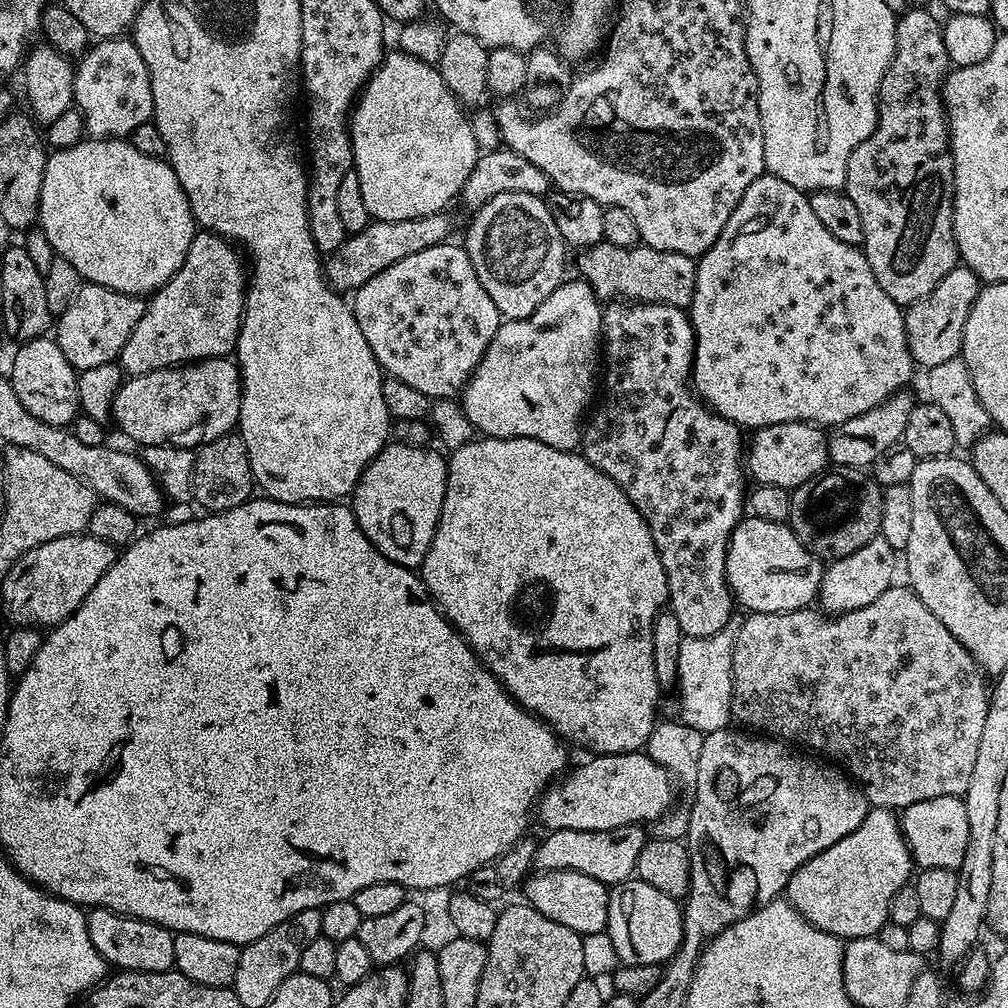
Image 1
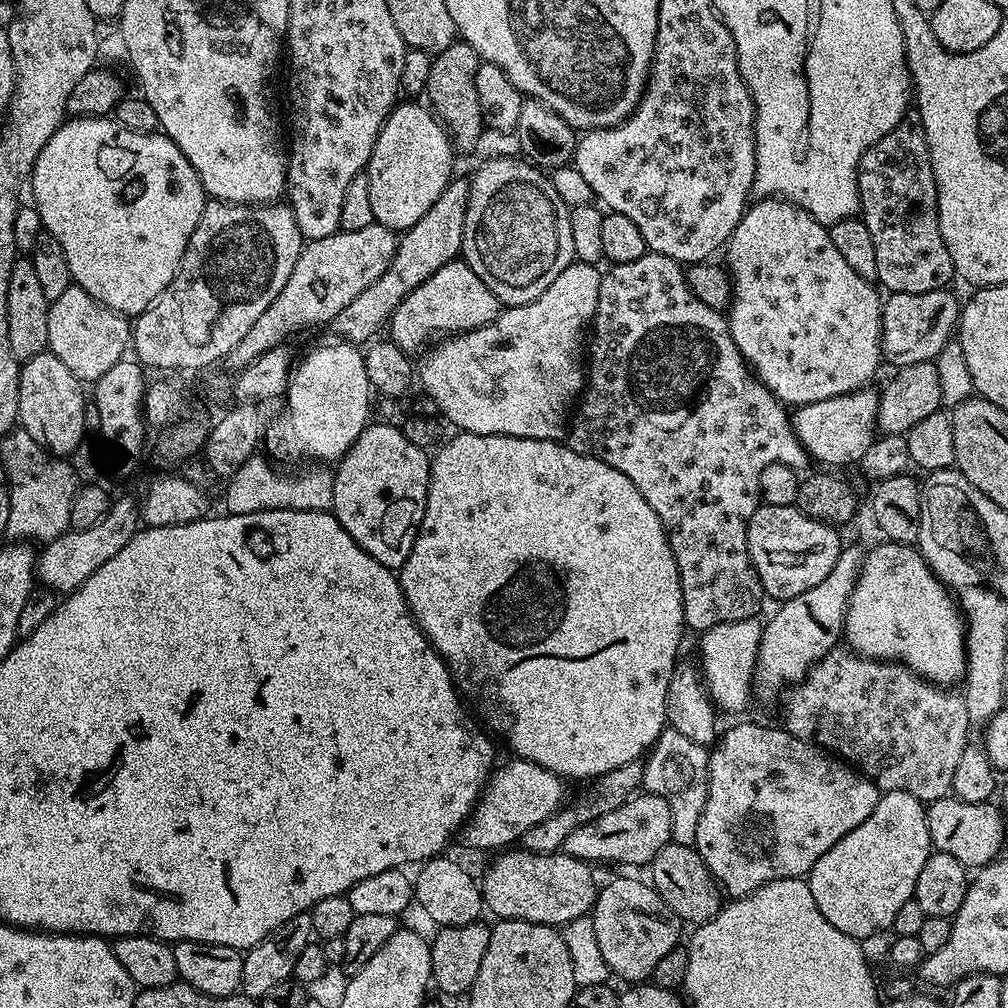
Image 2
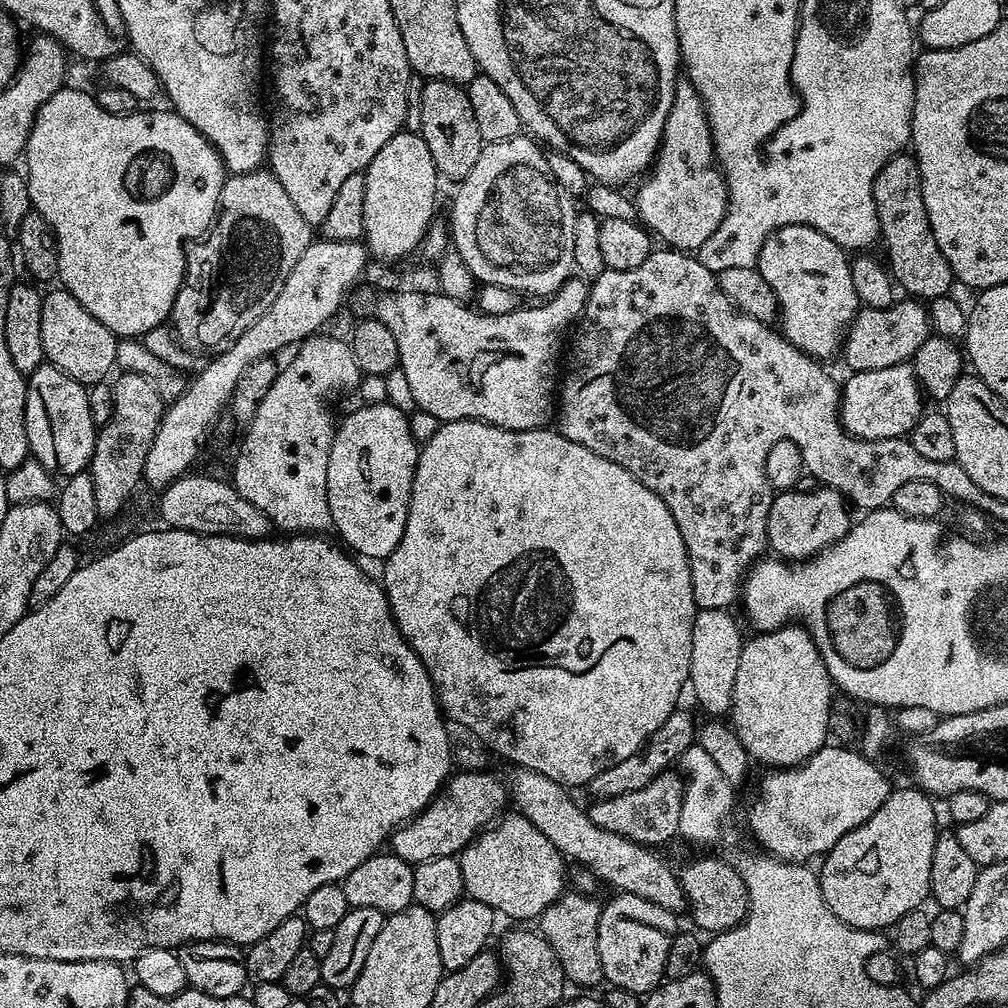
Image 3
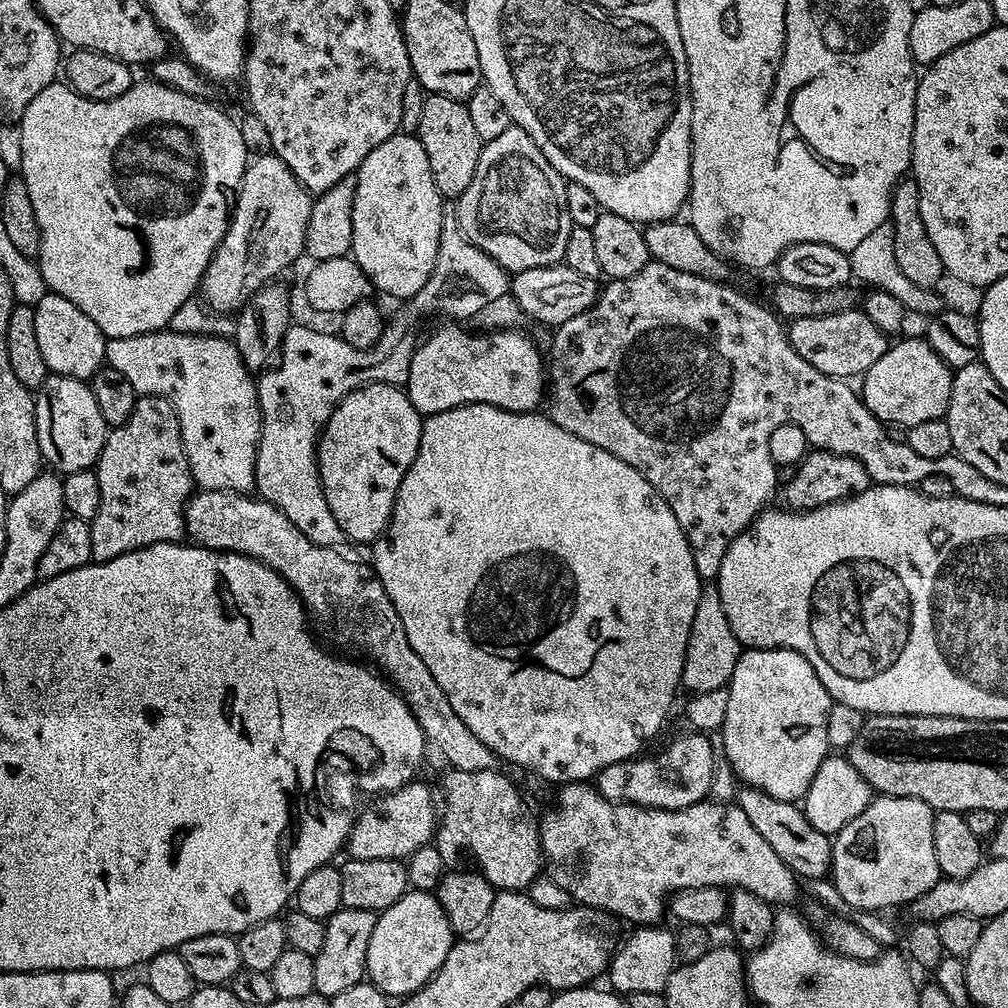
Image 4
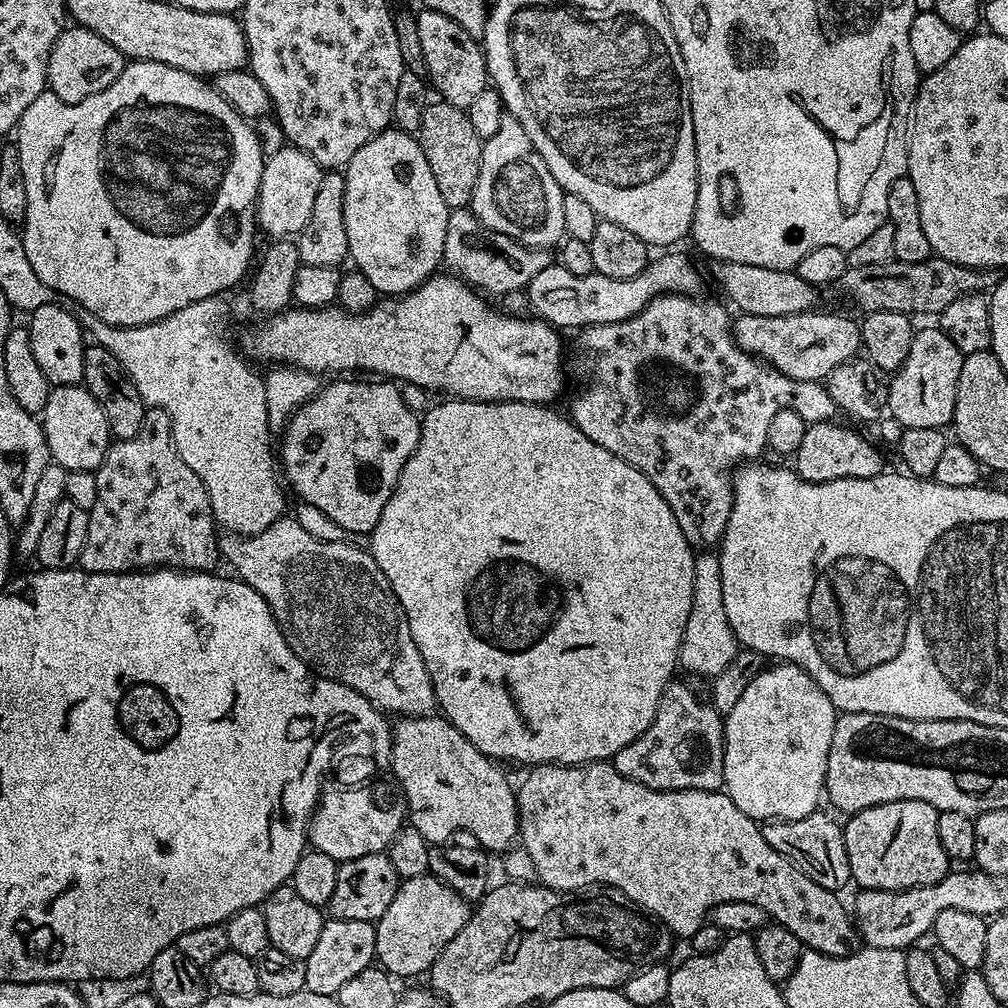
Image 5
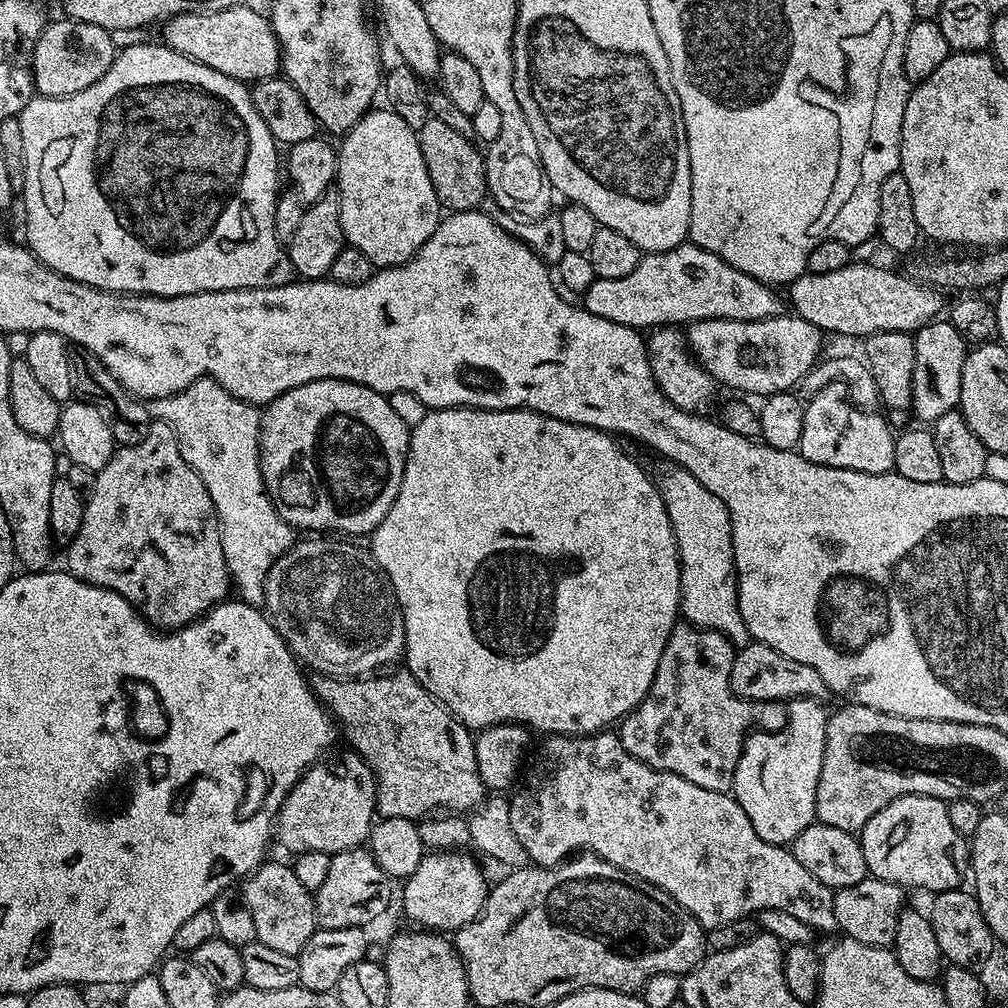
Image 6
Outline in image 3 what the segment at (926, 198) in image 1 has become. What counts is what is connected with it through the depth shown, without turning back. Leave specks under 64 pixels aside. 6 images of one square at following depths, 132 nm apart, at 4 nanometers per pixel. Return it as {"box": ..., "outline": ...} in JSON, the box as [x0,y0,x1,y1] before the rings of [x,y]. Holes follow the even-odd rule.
{"box":[874,154,954,302],"outline":[[[901,154],[890,158],[886,166],[874,178],[874,202],[878,210],[880,223],[879,239],[884,240],[884,252],[888,255],[887,267],[892,273],[893,281],[901,289],[904,288],[909,297],[930,302],[939,296],[947,296],[953,291],[954,277],[942,250],[938,250],[938,242],[934,242],[934,234],[930,230],[930,218],[926,214],[926,202],[922,202],[922,178],[916,165],[916,157],[912,154]]]}

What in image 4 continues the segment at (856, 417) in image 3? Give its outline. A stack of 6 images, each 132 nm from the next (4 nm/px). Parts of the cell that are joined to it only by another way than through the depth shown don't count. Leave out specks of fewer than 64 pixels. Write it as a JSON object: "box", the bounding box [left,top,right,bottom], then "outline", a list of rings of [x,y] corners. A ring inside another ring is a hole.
{"box":[862,336,953,430],"outline":[[[912,336],[909,340],[900,340],[889,343],[888,349],[870,366],[867,372],[863,373],[864,392],[862,388],[862,399],[865,406],[884,425],[901,424],[904,430],[918,426],[918,422],[930,422],[939,420],[947,413],[950,402],[950,386],[952,385],[953,369],[948,367],[942,358],[928,344],[927,339]]]}

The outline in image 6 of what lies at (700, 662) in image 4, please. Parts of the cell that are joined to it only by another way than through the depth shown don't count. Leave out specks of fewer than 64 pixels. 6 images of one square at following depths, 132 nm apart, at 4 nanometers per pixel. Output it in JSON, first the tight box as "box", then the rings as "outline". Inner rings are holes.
{"box":[658,466,749,646],"outline":[[[668,466],[668,469],[658,476],[658,487],[666,510],[670,514],[670,526],[674,530],[680,555],[680,616],[695,628],[721,632],[723,636],[728,637],[733,646],[749,643],[746,622],[742,622],[742,614],[738,610],[732,523],[722,498],[710,494],[710,490],[706,490],[706,486],[702,486],[702,482],[694,478],[694,474],[690,474],[685,468],[679,466]]]}

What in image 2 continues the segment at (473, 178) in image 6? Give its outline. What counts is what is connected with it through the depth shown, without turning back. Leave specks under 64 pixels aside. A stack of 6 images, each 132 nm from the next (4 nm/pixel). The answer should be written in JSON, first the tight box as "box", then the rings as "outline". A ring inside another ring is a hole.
{"box":[426,42,486,152],"outline":[[[457,42],[446,50],[432,56],[430,78],[426,89],[427,103],[437,120],[444,125],[453,145],[468,152],[486,132],[482,106],[478,102],[478,90],[474,86],[478,66],[482,63],[480,56],[466,43]]]}

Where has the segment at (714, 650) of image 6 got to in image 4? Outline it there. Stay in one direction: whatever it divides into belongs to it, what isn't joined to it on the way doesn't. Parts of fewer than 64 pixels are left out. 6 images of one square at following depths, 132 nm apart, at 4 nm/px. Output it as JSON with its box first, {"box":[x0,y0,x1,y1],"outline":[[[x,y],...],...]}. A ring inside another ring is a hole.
{"box":[594,730,718,810],"outline":[[[684,730],[681,736],[676,736],[668,745],[665,746],[664,752],[652,752],[647,756],[647,754],[641,754],[631,760],[623,760],[622,762],[614,762],[614,766],[606,766],[597,772],[594,777],[594,787],[596,791],[600,792],[607,800],[613,800],[619,804],[637,804],[643,808],[657,808],[658,810],[682,810],[686,806],[694,806],[700,800],[709,799],[710,793],[712,791],[712,779],[717,776],[718,768],[716,768],[716,756],[718,760],[718,752],[712,749],[712,744],[707,735],[703,732],[697,732],[695,730]]]}

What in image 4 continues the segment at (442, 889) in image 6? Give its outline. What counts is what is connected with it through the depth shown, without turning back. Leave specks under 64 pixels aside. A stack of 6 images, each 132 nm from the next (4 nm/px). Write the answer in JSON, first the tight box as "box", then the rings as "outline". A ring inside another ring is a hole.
{"box":[366,890,453,998],"outline":[[[409,890],[402,898],[398,898],[398,902],[394,902],[394,906],[377,915],[374,934],[370,934],[370,946],[366,950],[367,979],[377,984],[389,998],[411,996],[439,970],[453,943],[452,927],[435,895],[432,892]]]}

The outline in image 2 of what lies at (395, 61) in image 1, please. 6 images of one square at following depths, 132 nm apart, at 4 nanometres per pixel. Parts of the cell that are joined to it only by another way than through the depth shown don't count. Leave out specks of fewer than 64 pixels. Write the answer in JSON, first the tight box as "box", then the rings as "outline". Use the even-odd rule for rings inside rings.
{"box":[366,103,454,234],"outline":[[[397,103],[382,126],[366,169],[376,223],[397,234],[414,226],[414,222],[418,222],[418,218],[438,202],[438,194],[446,190],[448,181],[454,176],[454,145],[444,125],[423,103],[404,103]]]}

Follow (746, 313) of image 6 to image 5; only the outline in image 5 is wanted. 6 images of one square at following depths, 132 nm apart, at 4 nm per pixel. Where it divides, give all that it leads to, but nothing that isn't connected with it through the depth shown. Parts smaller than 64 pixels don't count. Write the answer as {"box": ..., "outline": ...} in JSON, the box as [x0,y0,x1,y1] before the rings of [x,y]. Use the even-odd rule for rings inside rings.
{"box":[526,250,704,330],"outline":[[[668,250],[665,256],[653,259],[634,278],[606,278],[597,272],[585,276],[570,274],[558,262],[553,262],[542,274],[537,274],[528,283],[526,295],[539,319],[551,324],[557,330],[576,328],[583,330],[592,324],[609,324],[634,318],[654,298],[659,296],[700,296],[703,293],[704,280],[696,269],[696,264],[680,252]]]}

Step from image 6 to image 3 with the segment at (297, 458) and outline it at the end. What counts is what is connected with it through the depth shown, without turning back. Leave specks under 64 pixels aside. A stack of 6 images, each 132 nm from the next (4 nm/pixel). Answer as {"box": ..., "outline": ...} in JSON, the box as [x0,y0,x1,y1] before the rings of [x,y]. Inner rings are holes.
{"box":[326,402,418,562],"outline":[[[390,402],[383,403],[356,408],[336,424],[330,466],[326,466],[333,529],[340,531],[339,539],[357,557],[369,556],[377,562],[396,549],[406,530],[418,455],[418,440],[416,444],[412,437],[409,417]]]}

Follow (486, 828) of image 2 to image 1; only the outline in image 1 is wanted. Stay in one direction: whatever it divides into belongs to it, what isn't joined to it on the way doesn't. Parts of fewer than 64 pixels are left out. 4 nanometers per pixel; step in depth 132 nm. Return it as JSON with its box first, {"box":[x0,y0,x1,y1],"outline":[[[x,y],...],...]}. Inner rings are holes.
{"box":[538,751,674,832],"outline":[[[647,751],[619,752],[609,756],[596,754],[588,759],[592,760],[578,765],[576,769],[573,767],[565,771],[559,779],[544,789],[538,801],[538,816],[540,812],[540,820],[545,824],[545,829],[553,832],[558,830],[601,832],[602,830],[618,830],[618,826],[631,824],[648,826],[666,815],[673,807],[674,781],[662,766],[658,766],[658,762],[648,757]]]}

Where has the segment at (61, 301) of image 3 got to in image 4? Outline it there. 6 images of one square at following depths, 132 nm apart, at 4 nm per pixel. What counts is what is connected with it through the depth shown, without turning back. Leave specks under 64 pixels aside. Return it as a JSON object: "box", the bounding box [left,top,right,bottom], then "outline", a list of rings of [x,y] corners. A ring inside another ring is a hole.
{"box":[34,291,106,381],"outline":[[[48,291],[34,306],[34,331],[38,337],[38,350],[46,362],[49,373],[69,376],[75,380],[91,381],[93,374],[105,363],[106,338],[74,302]]]}

